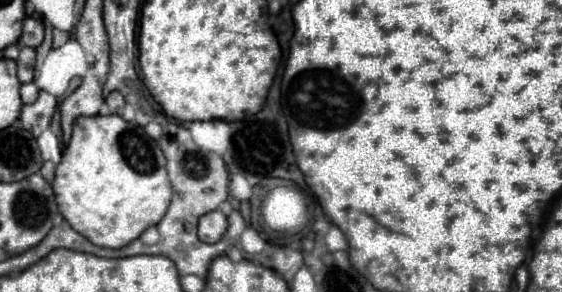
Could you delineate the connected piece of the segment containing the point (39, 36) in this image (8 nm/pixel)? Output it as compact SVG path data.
M32 17L24 19L24 33L22 33L18 45L36 49L42 43L42 39L44 39L44 25L42 25L42 21L32 19Z

